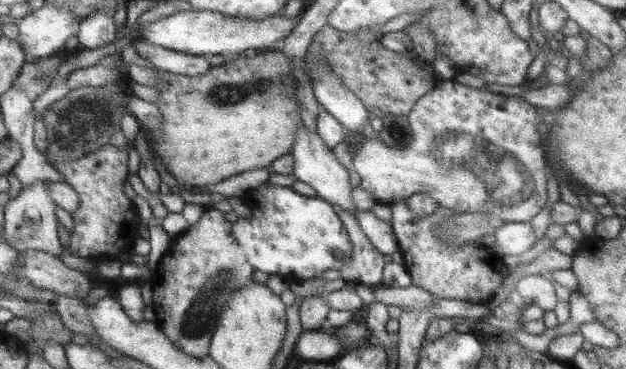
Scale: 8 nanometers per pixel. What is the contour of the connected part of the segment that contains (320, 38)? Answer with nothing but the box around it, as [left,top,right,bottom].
[303,23,435,117]

